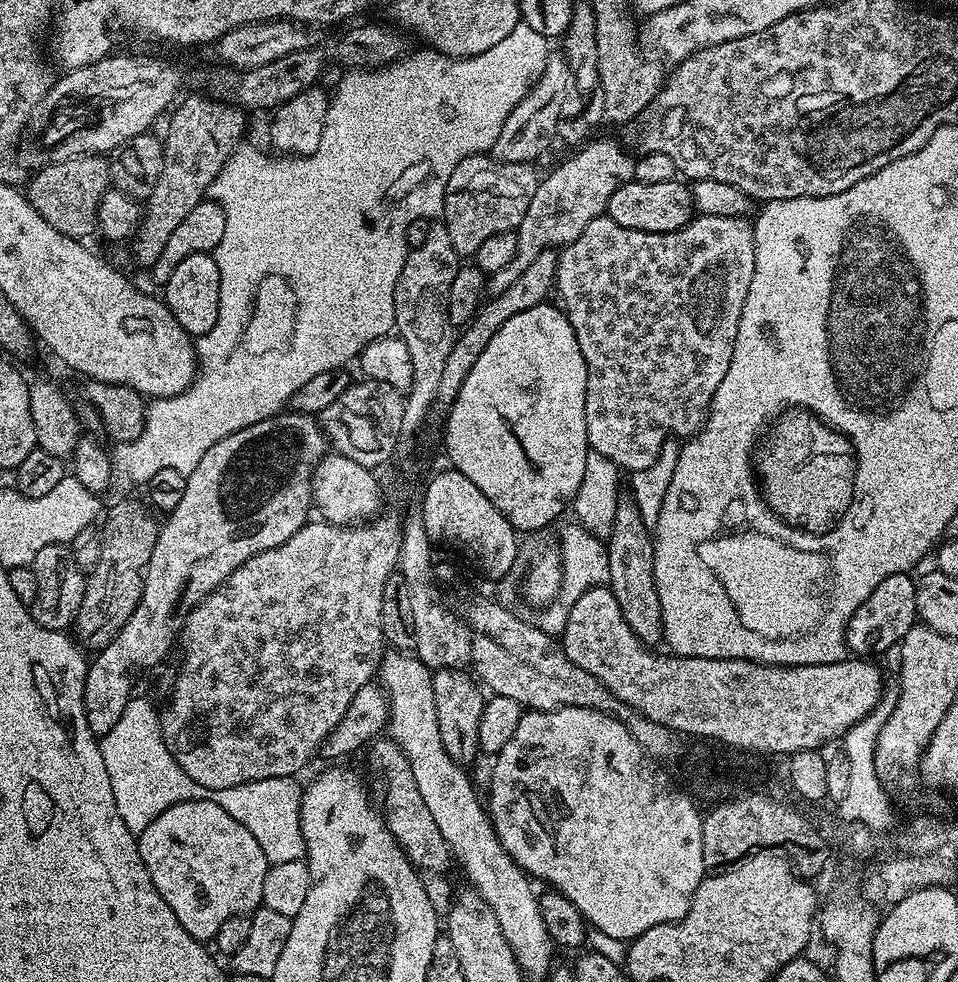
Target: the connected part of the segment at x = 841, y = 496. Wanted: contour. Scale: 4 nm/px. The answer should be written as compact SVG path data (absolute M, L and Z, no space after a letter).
M807 410L785 411L773 424L776 425L773 426L768 441L759 445L754 456L754 462L768 462L770 480L762 485L763 500L783 523L785 520L796 528L823 533L839 521L850 502L856 498L856 454L852 442Z

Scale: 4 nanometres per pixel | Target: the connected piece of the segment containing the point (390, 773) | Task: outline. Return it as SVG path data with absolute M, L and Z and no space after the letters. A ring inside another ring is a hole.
M377 738L371 741L367 752L369 762L380 771L380 776L384 779L382 815L388 832L399 841L401 848L417 869L423 873L447 873L447 868L454 864L452 849L448 847L446 838L442 838L438 822L434 822L434 817L430 815L430 810L418 791L418 782L414 782L414 770L410 770L406 754L391 738Z

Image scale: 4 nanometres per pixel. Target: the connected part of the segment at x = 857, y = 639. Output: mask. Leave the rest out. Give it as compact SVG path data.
M908 572L890 574L874 590L874 594L864 596L855 605L850 622L844 631L844 642L849 653L860 658L876 658L879 652L888 652L897 647L900 641L917 623L916 615L916 585Z

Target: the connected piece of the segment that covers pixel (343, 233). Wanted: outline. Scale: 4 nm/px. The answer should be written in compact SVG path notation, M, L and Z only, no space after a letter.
M523 22L516 25L514 30L510 30L510 34L506 34L506 38L502 38L502 42L498 42L498 46L490 46L490 50L486 50L477 56L469 56L467 58L456 58L451 62L440 62L444 64L427 64L424 60L408 60L409 58L401 59L399 62L389 64L386 68L377 68L375 70L352 70L347 73L348 77L341 82L336 88L336 96L331 97L328 106L328 117L326 118L326 126L322 130L322 142L318 142L318 150L314 150L312 156L303 158L276 158L280 160L272 160L268 164L268 156L264 152L259 152L256 148L244 148L245 146L237 147L234 155L224 163L222 170L214 178L214 182L208 187L207 195L213 201L219 204L221 210L225 212L226 228L222 234L220 245L214 249L214 259L218 266L218 274L220 275L220 305L218 306L218 322L214 322L214 326L205 336L199 337L195 341L196 354L198 357L198 372L196 379L192 381L192 387L187 392L183 392L180 396L165 396L156 398L147 405L144 413L144 428L141 430L136 439L131 440L129 444L119 445L115 450L114 464L117 469L124 468L124 472L128 476L133 476L134 479L140 482L147 482L151 476L158 474L158 470L169 468L170 470L178 470L182 473L189 473L194 470L194 466L198 466L198 462L202 462L202 454L206 454L206 450L210 450L210 446L214 446L222 438L226 438L230 434L234 434L238 430L242 430L246 426L256 424L260 420L268 420L272 416L277 415L291 401L292 395L302 386L306 386L306 382L310 382L310 378L314 378L318 374L322 374L326 370L334 370L335 368L344 368L347 365L347 360L355 361L359 357L360 349L368 343L369 340L379 340L381 336L387 336L393 331L396 322L396 311L394 310L394 286L398 282L398 274L402 274L402 266L404 265L404 257L408 255L410 249L406 242L406 230L411 224L427 221L427 216L439 217L444 210L444 193L448 190L448 183L452 176L457 175L460 163L467 156L472 156L475 152L487 153L492 147L492 143L498 138L498 134L502 130L502 126L506 122L508 115L517 108L523 98L533 86L540 80L540 75L544 73L544 67L548 62L550 55L549 37L538 34L534 30L530 30L530 26L526 26Z

